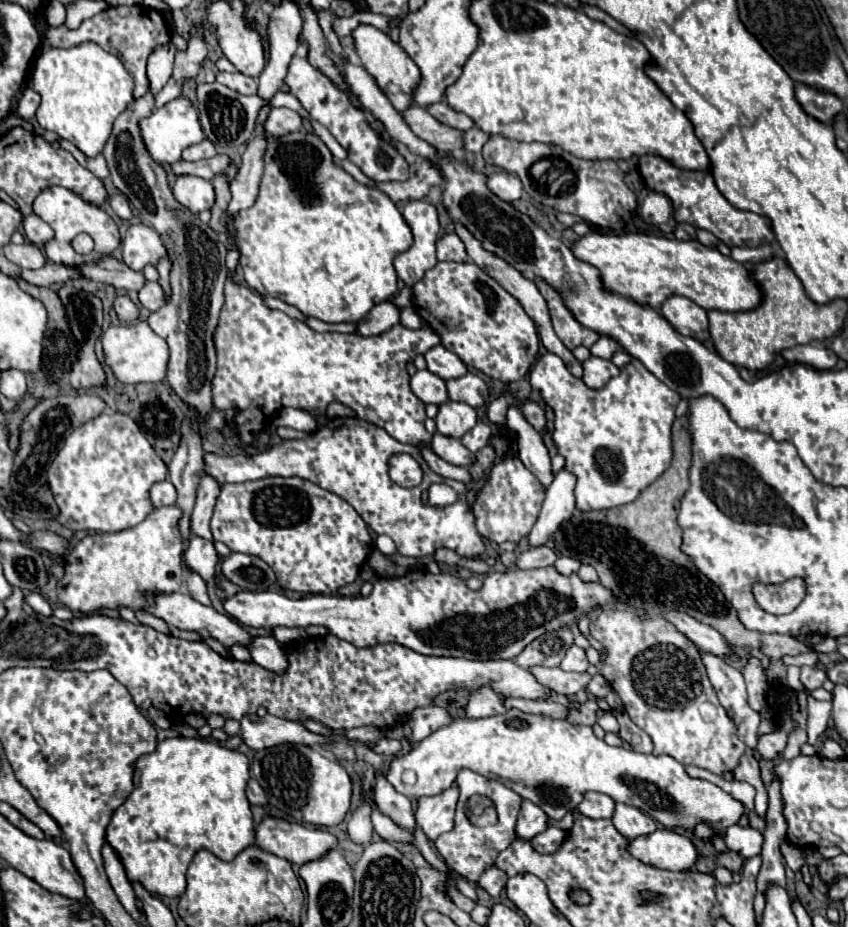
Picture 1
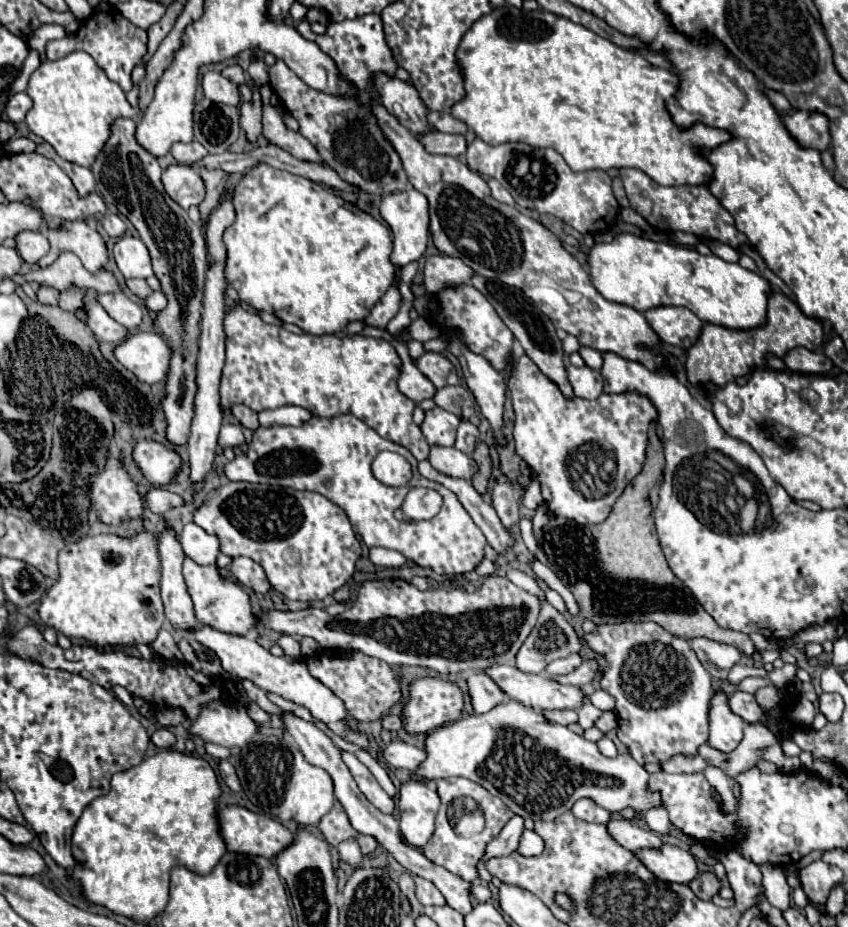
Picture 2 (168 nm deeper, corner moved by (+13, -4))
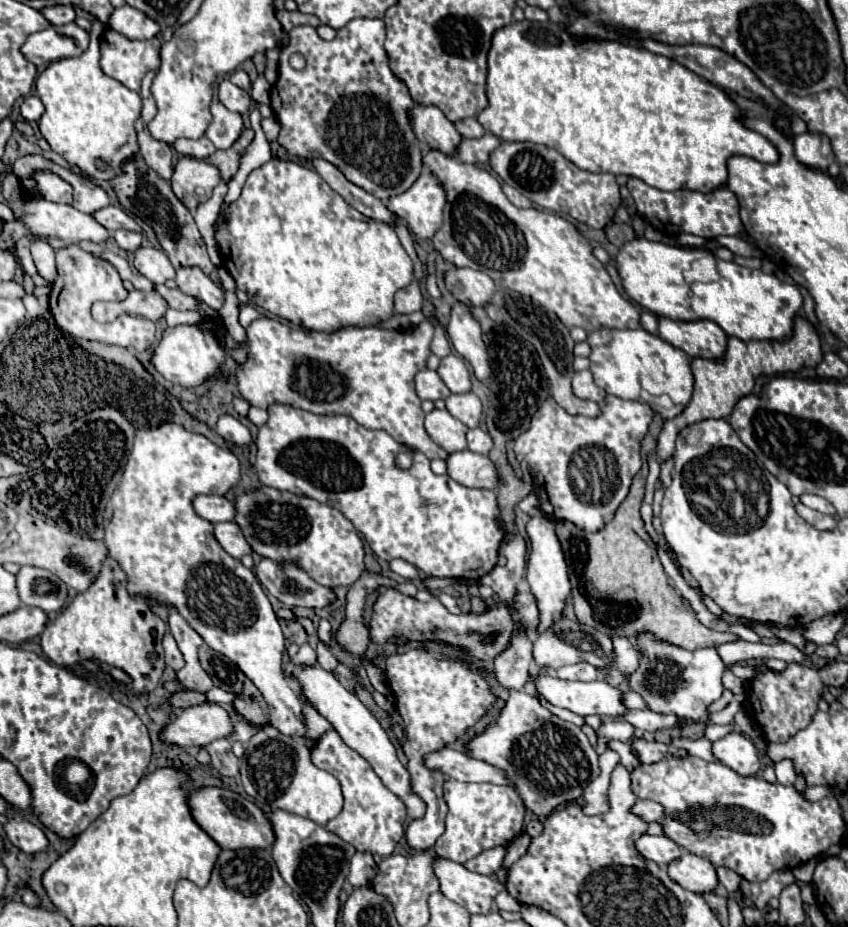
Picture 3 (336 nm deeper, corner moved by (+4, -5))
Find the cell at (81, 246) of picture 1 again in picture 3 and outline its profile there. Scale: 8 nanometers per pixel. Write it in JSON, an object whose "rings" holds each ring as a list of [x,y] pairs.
{"rings":[[[34,240],[32,242],[32,258],[34,258],[34,264],[38,268],[38,274],[42,278],[46,278],[48,282],[54,282],[56,280],[56,262],[54,262],[54,248],[44,242],[44,240]]]}

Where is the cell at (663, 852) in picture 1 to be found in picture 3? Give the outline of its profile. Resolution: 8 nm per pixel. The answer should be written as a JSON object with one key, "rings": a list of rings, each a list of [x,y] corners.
{"rings":[[[684,852],[676,862],[670,862],[666,870],[674,882],[696,894],[712,892],[718,884],[712,862],[690,852]]]}

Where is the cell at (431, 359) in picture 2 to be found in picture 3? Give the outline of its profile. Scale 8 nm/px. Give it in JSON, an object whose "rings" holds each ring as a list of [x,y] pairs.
{"rings":[[[450,354],[440,360],[438,376],[448,386],[448,390],[454,394],[462,394],[462,392],[470,390],[470,374],[466,370],[464,360],[456,354]]]}

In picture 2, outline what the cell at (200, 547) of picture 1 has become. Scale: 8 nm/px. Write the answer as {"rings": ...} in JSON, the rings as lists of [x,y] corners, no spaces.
{"rings":[[[193,521],[187,523],[181,533],[181,547],[183,547],[185,555],[189,555],[199,565],[215,563],[221,553],[219,537],[213,533],[207,533]]]}

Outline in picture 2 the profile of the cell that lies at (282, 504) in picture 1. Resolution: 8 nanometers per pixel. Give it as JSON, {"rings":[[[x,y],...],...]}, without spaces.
{"rings":[[[229,481],[207,495],[205,503],[195,511],[195,523],[221,539],[221,553],[233,559],[243,555],[259,561],[271,585],[285,597],[297,601],[321,601],[327,595],[333,595],[351,579],[355,561],[361,557],[361,543],[357,541],[345,511],[313,491]]]}

